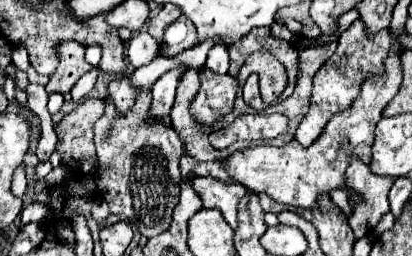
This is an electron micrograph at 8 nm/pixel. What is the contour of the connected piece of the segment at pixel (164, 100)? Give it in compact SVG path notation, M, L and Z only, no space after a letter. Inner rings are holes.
M174 68L168 74L164 74L162 78L158 78L158 82L152 86L152 104L150 104L150 120L148 124L154 124L158 120L164 120L164 116L170 114L172 104L174 104L174 96L176 96L176 86L178 80L182 76L186 68Z

